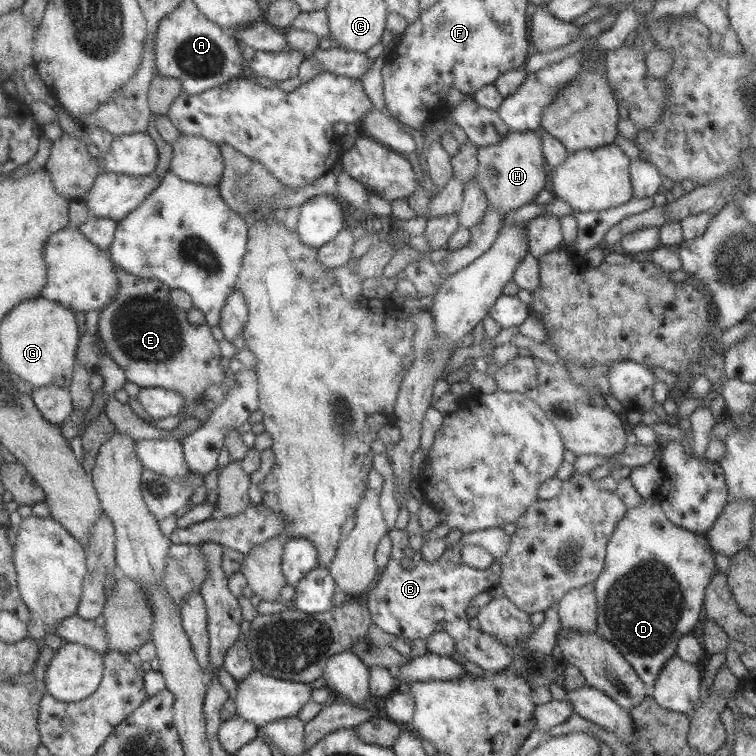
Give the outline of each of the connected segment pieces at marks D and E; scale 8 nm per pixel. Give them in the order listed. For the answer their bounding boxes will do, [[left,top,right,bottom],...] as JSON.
[[594,496,717,694],[99,268,226,402]]

